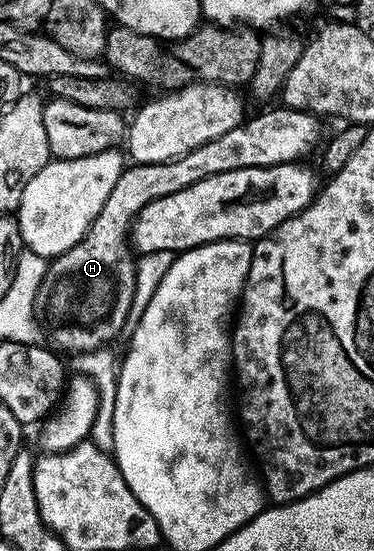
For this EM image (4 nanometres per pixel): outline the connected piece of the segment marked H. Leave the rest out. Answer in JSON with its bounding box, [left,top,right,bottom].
[34,105,322,353]

